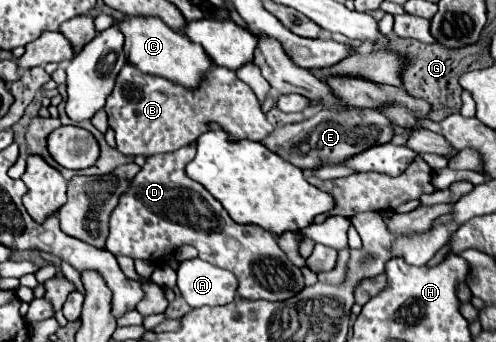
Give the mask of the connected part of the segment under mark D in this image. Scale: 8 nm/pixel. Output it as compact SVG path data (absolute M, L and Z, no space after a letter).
M183 146L171 154L149 156L141 172L133 178L119 206L111 214L107 250L115 256L161 262L161 258L189 244L197 248L199 258L233 272L239 280L237 294L247 300L287 300L305 288L303 272L279 248L269 232L235 224L235 220L217 204L201 184L185 176L185 164L197 154L195 146Z

